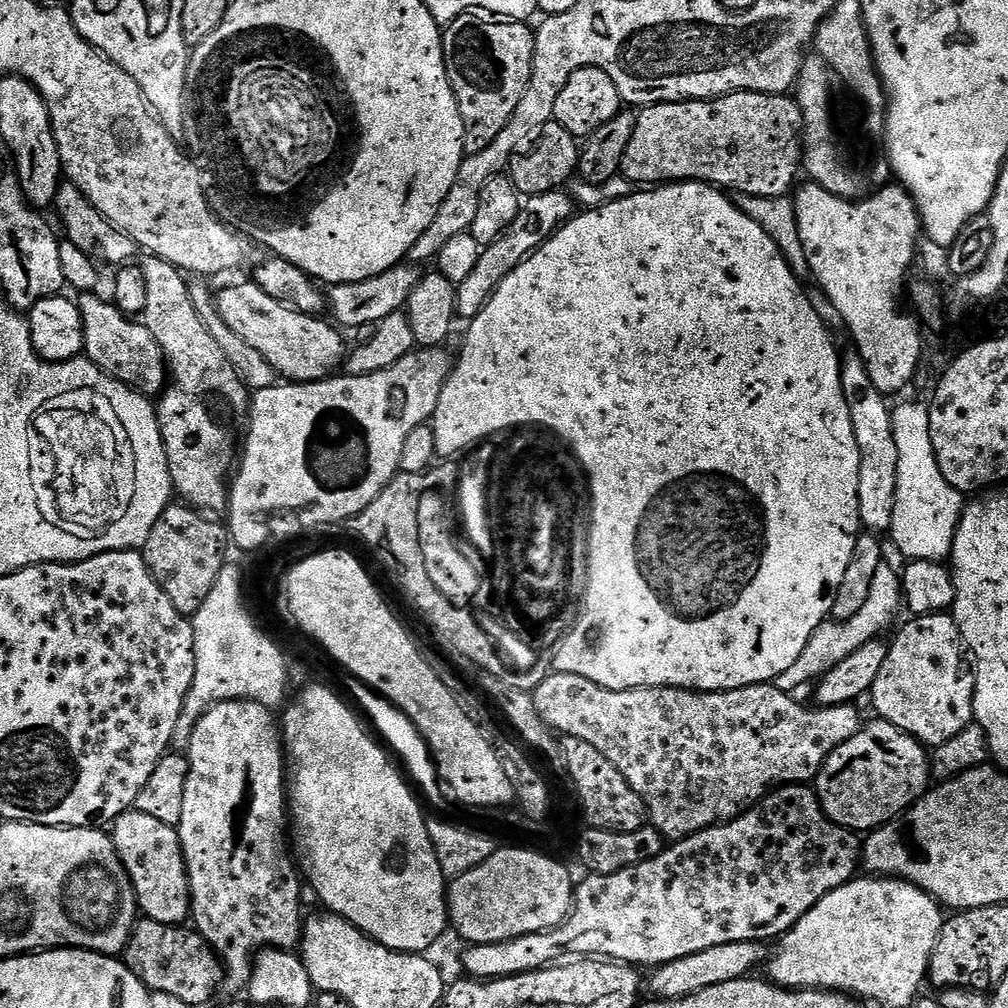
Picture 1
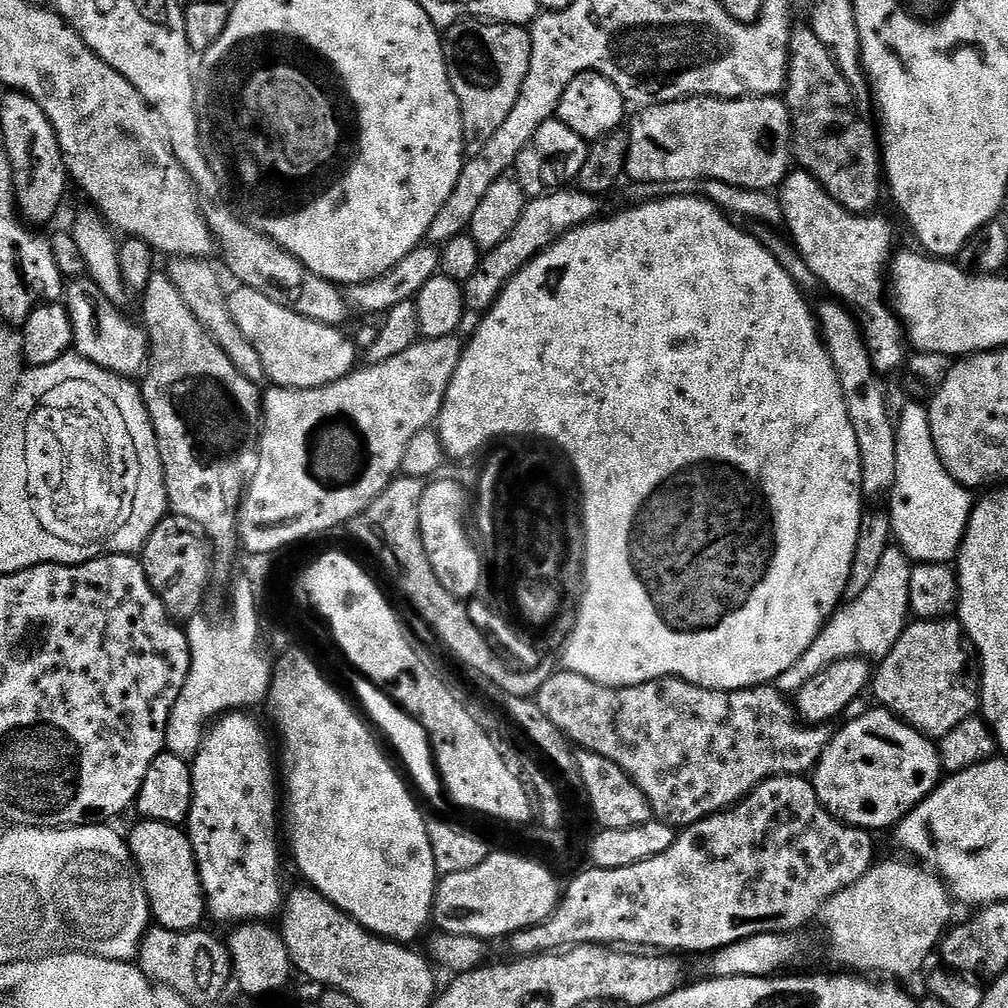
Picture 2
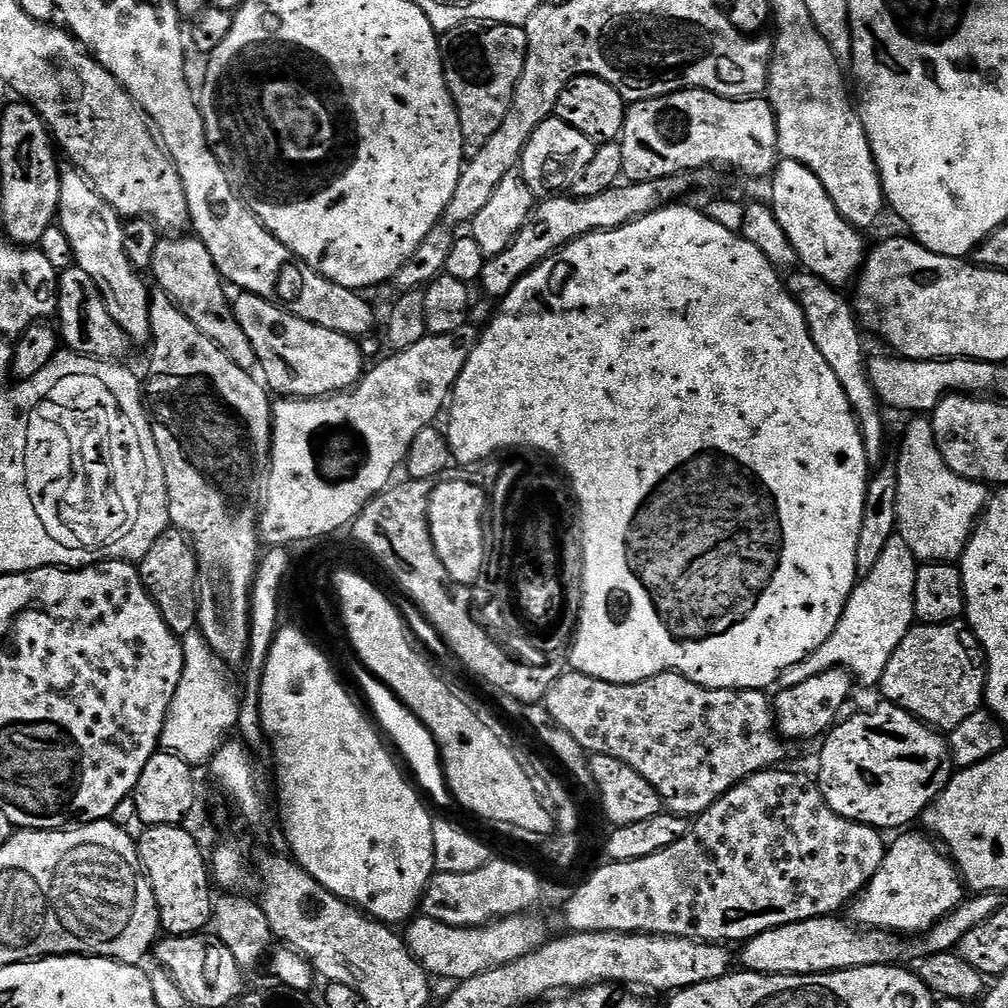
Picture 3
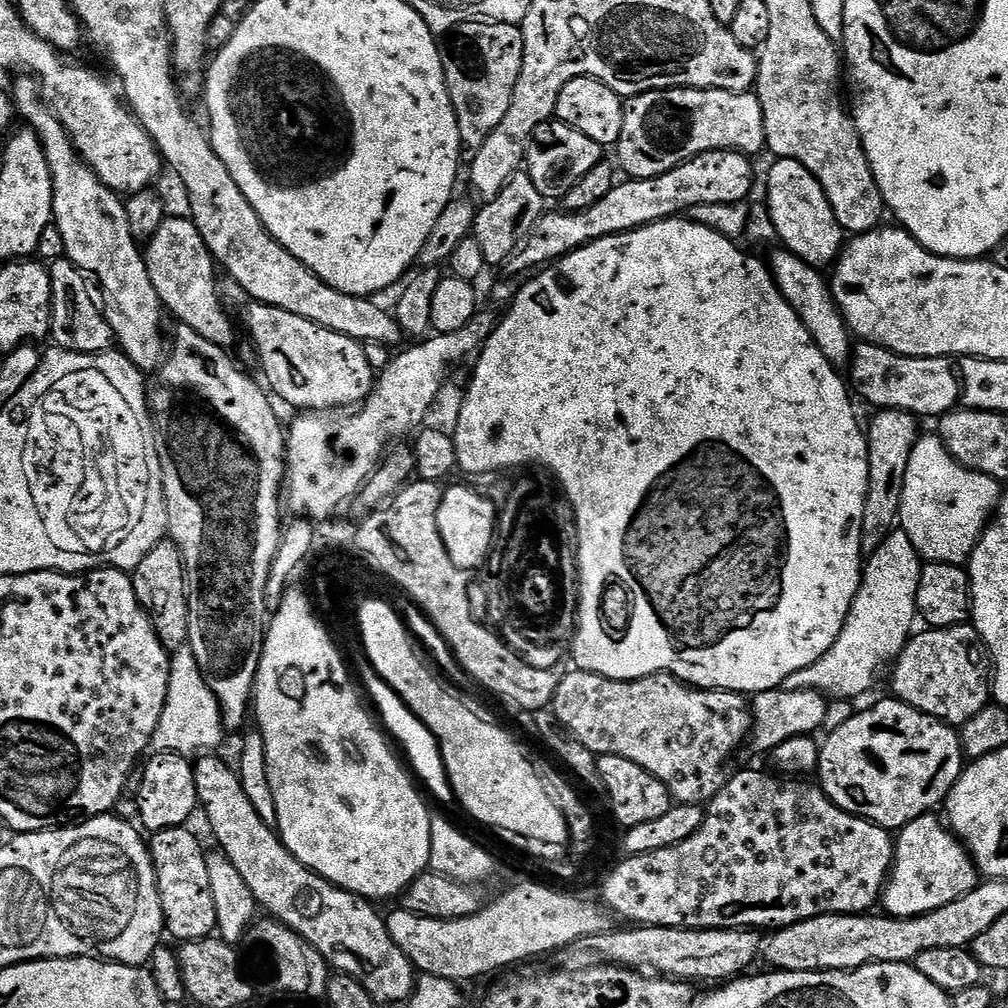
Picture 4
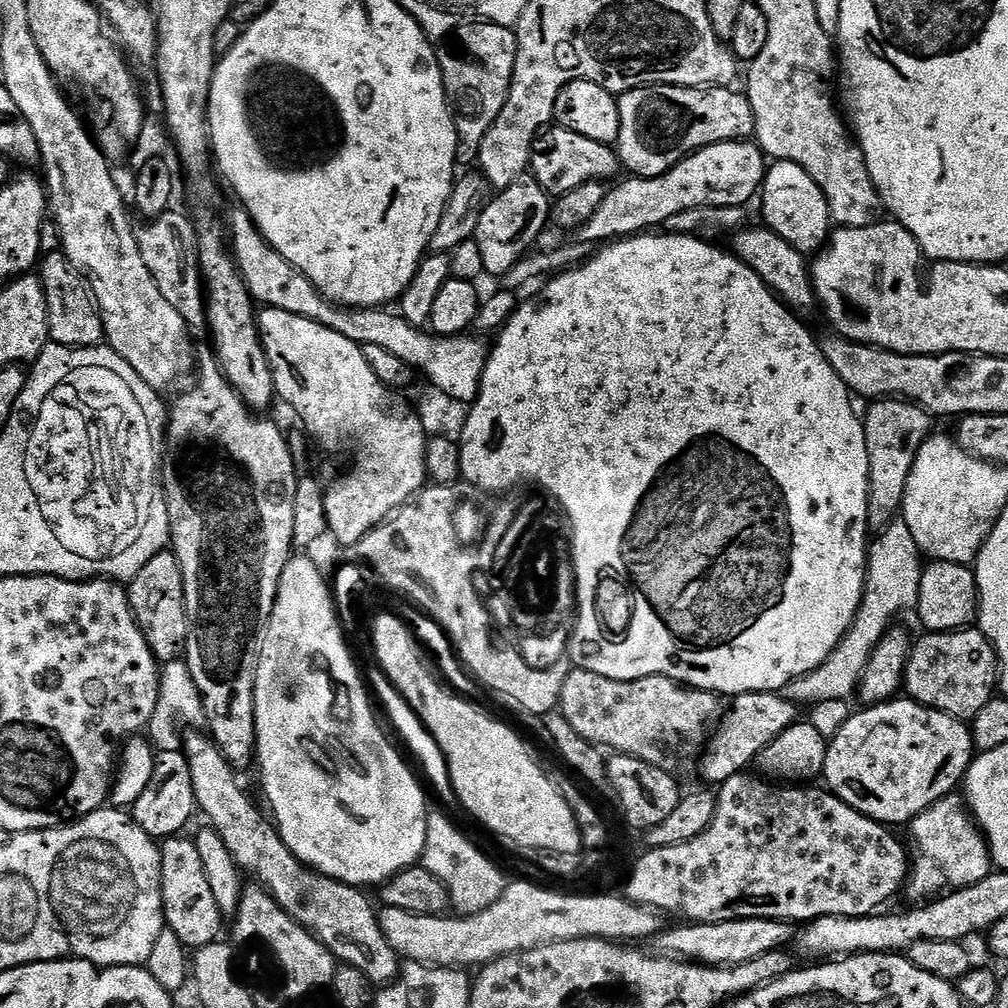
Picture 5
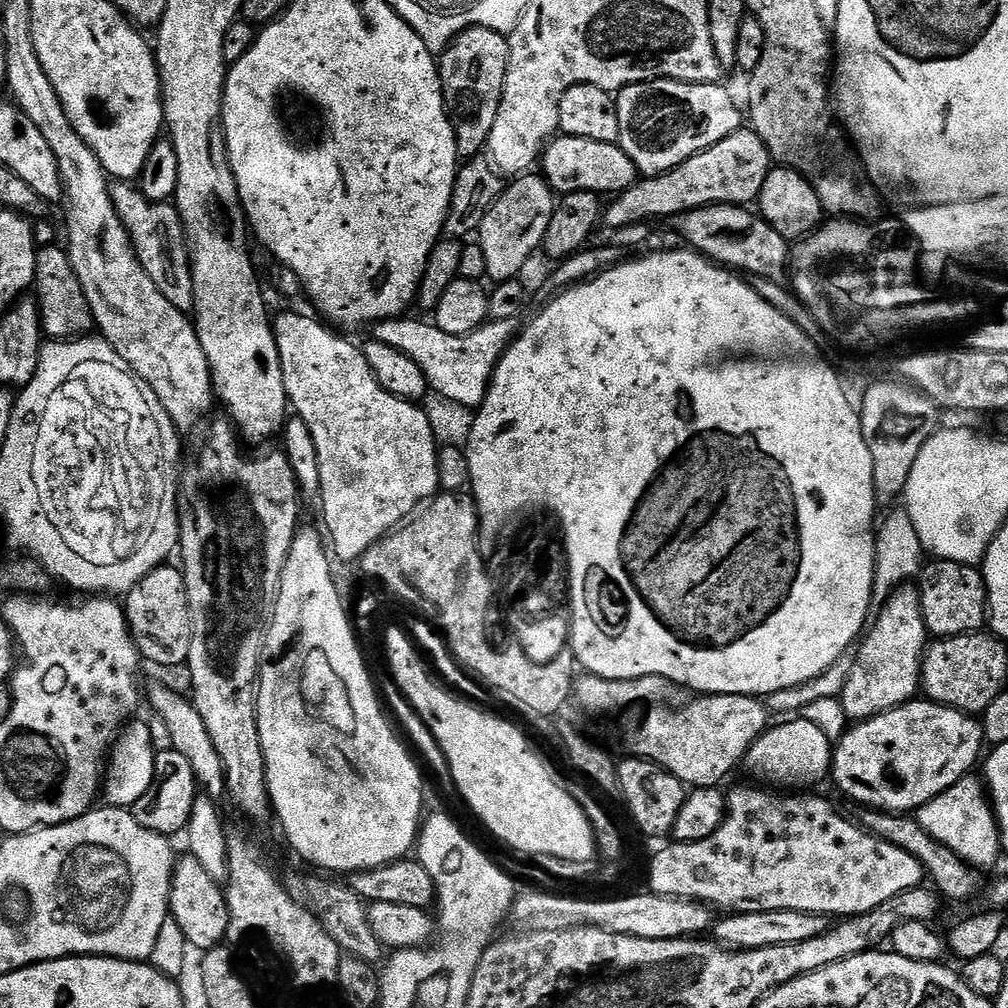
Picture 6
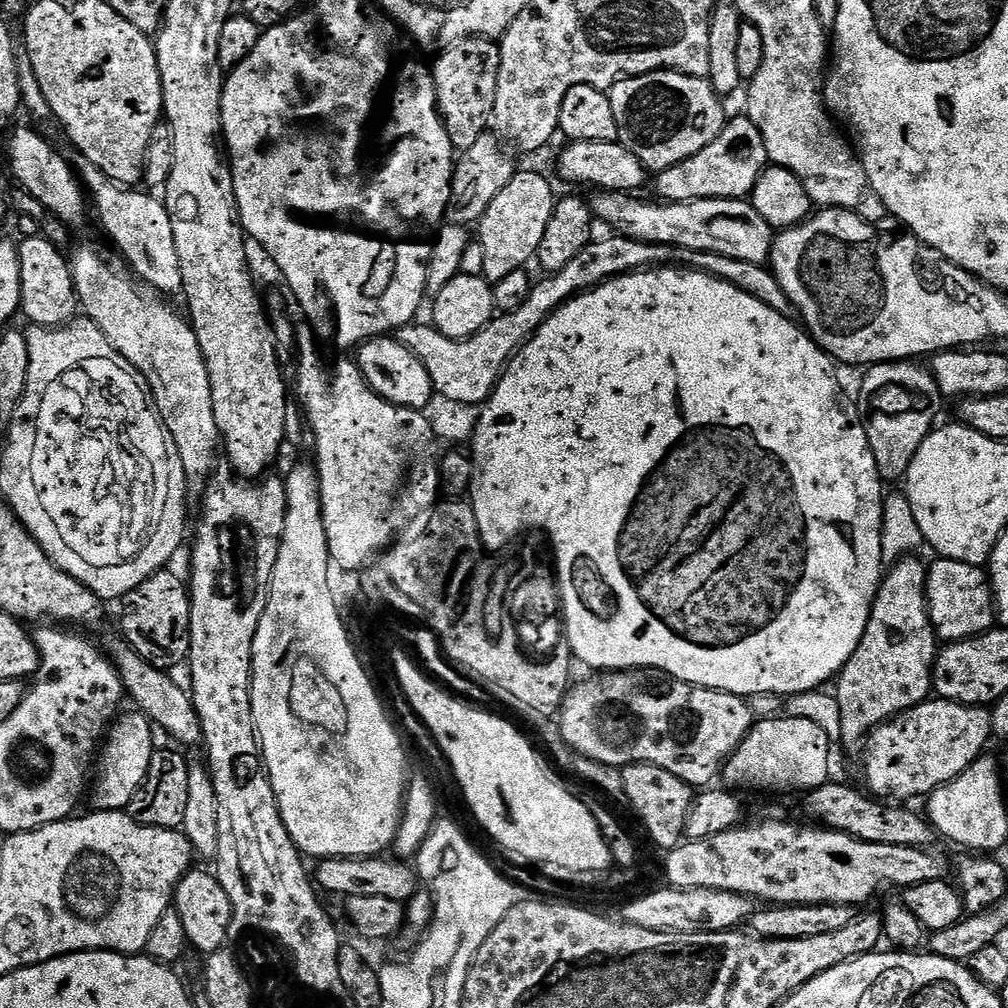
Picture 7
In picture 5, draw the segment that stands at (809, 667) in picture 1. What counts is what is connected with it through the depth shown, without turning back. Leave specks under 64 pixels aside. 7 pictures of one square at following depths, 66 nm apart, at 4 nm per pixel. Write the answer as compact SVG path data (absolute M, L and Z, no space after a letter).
M893 522L871 541L868 549L868 571L864 573L864 597L860 603L858 614L850 626L850 630L842 638L839 646L833 650L813 672L808 672L796 680L791 680L781 688L779 696L786 702L797 706L813 706L834 699L849 699L852 692L860 687L860 679L882 638L897 623L896 620L904 611L915 609L920 593L922 553L918 542L914 542L914 534L910 534L910 526L902 522Z

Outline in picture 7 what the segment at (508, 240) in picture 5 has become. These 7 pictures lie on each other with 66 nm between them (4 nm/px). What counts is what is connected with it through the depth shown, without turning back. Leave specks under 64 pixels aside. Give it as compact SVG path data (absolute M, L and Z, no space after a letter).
M517 171L510 182L506 182L502 194L490 202L486 214L479 220L480 236L478 243L486 253L486 270L484 279L495 286L514 274L514 270L533 263L538 246L542 246L542 234L546 234L546 226L550 223L550 214L554 214L554 206L558 192L552 189L552 184L540 172Z

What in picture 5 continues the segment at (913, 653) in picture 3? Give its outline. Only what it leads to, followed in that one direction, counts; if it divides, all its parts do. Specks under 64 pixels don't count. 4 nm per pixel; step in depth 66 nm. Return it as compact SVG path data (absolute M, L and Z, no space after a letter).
M975 627L961 628L959 632L928 632L913 643L908 653L904 688L907 699L971 722L978 710L997 695L999 674L996 649Z

